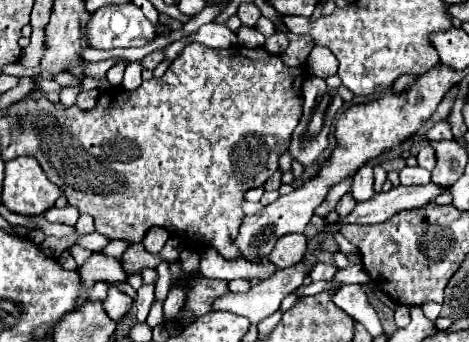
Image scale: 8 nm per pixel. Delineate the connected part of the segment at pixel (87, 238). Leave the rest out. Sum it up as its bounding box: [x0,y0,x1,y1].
[77,233,110,251]

